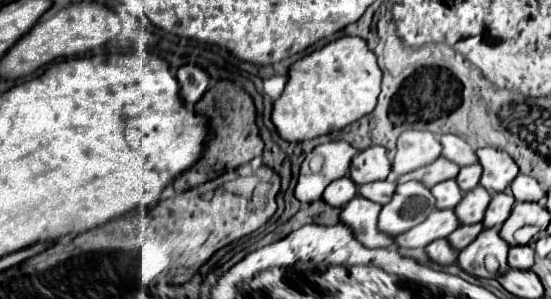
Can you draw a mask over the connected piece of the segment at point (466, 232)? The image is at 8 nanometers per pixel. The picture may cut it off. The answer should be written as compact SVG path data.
M476 223L476 225L464 225L464 227L458 227L452 235L448 235L448 243L452 245L452 249L462 251L464 247L468 247L468 245L476 239L476 235L478 235L482 229L484 229L484 227L482 227L480 223Z

